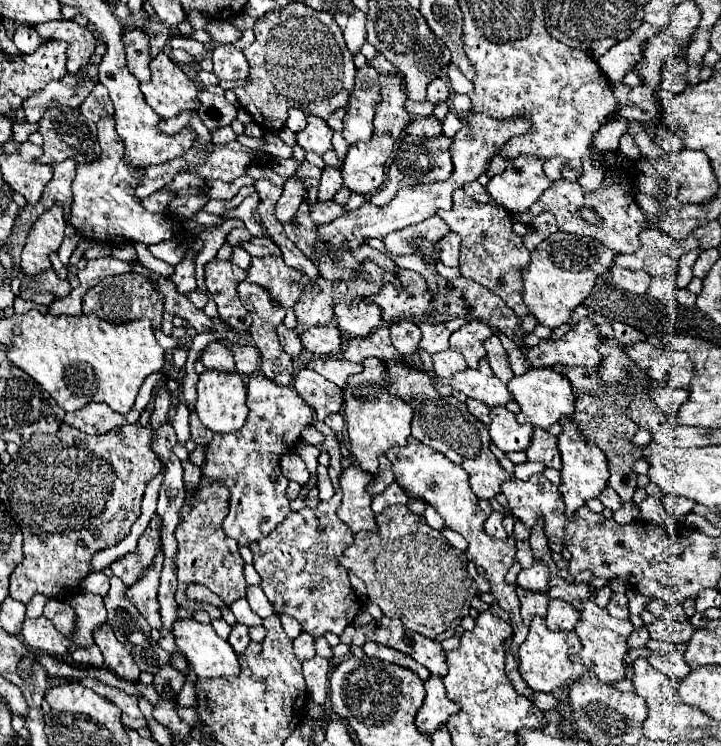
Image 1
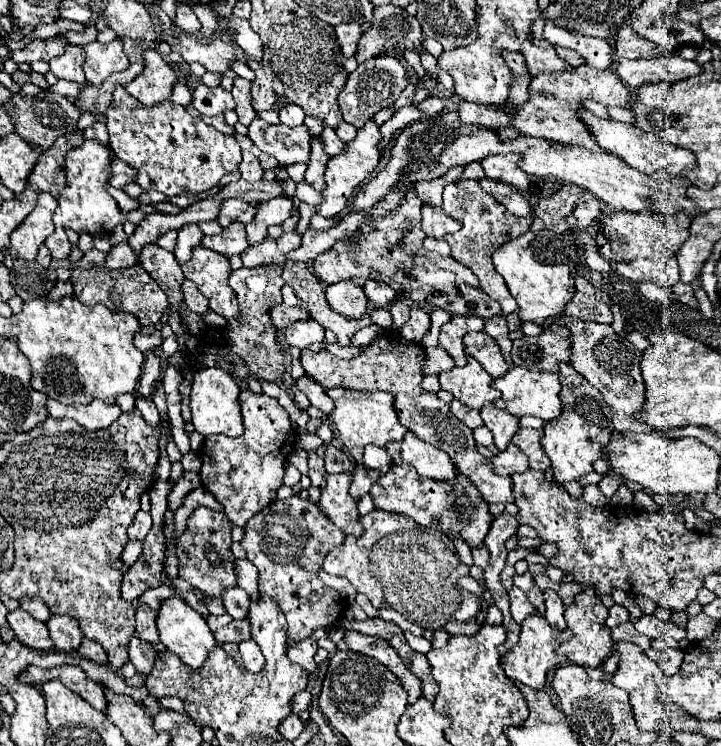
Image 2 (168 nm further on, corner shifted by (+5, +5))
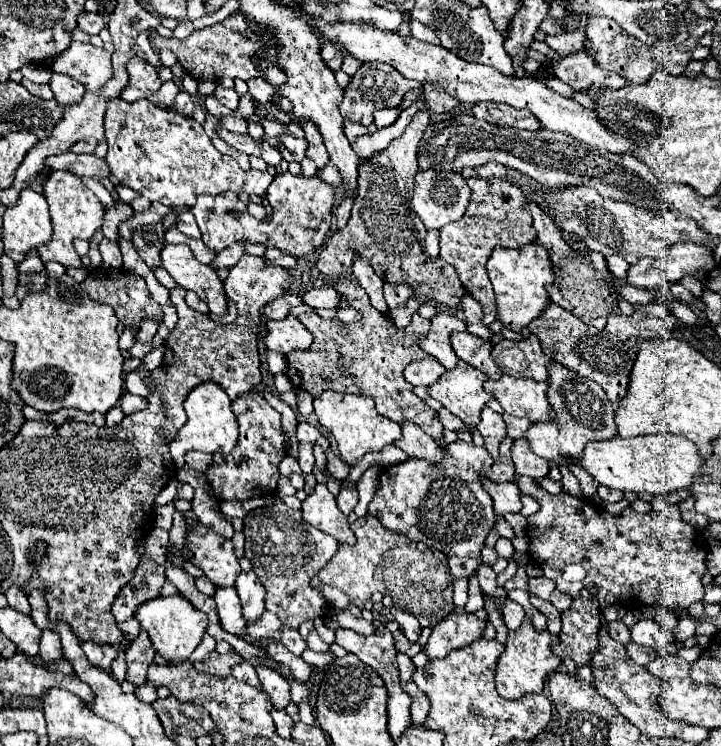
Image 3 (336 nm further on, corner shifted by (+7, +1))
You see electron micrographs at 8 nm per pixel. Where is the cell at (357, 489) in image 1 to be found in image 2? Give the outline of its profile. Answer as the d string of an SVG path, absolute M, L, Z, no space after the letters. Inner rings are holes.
M352 473L326 475L326 487L322 489L322 497L318 501L320 509L332 519L332 523L342 529L346 535L362 535L364 527L358 515L358 499L350 499L350 479Z

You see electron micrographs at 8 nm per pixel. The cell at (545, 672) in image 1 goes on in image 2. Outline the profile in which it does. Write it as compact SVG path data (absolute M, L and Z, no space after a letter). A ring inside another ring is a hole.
M538 613L530 615L524 623L522 623L522 631L520 631L520 639L514 645L514 649L504 657L504 671L506 677L512 681L520 681L532 689L542 689L546 683L546 675L550 669L566 663L566 657L558 653L558 647L568 639L568 631L556 631L552 629L546 619Z

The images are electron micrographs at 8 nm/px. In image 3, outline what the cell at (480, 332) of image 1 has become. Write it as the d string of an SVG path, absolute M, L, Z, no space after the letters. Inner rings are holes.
M436 313L430 319L430 331L428 337L424 337L420 343L422 351L426 351L428 355L432 355L434 359L438 359L440 365L444 365L446 369L454 369L458 363L458 357L450 345L450 333L454 331L464 331L466 323L454 315L446 315L446 313Z

